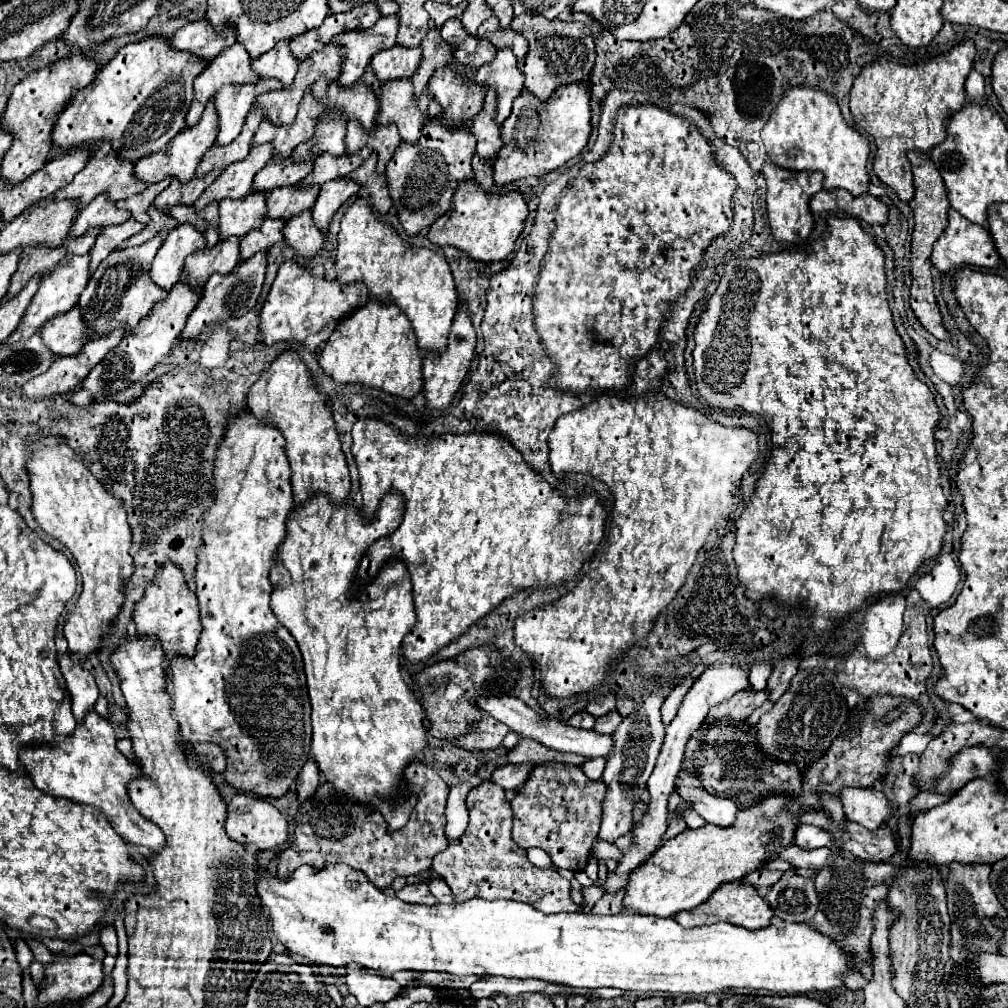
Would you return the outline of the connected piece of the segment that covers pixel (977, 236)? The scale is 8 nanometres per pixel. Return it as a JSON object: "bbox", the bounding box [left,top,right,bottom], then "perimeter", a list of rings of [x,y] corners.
{"bbox":[932,211,1002,273],"perimeter":[[[950,211],[948,215],[948,227],[942,233],[942,237],[934,243],[934,251],[932,251],[932,263],[940,273],[948,273],[948,271],[958,271],[962,267],[974,265],[974,267],[998,267],[1002,265],[1002,259],[996,251],[996,245],[988,233],[986,227],[968,223],[968,219],[964,219],[958,211]]]}

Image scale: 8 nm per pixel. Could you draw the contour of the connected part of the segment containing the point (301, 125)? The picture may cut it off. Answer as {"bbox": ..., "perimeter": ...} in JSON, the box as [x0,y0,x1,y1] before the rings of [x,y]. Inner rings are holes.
{"bbox":[252,91,320,159],"perimeter":[[[310,91],[304,95],[298,115],[296,115],[296,123],[292,125],[272,125],[268,121],[262,121],[254,139],[252,139],[252,147],[256,145],[264,145],[264,143],[272,143],[272,157],[280,157],[286,159],[290,157],[292,149],[308,139],[312,139],[314,135],[314,125],[320,111],[320,103],[310,95]]]}

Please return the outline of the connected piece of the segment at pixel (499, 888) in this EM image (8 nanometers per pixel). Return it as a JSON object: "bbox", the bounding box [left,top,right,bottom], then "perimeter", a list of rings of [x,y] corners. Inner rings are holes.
{"bbox":[432,781,578,913],"perimeter":[[[486,781],[470,789],[466,805],[470,811],[470,823],[466,833],[450,841],[448,849],[436,855],[432,865],[432,869],[454,891],[454,901],[466,901],[472,897],[514,899],[528,903],[542,913],[578,911],[578,905],[570,899],[570,881],[560,877],[556,869],[534,867],[528,861],[526,851],[518,849],[512,841],[512,809],[500,785]]]}

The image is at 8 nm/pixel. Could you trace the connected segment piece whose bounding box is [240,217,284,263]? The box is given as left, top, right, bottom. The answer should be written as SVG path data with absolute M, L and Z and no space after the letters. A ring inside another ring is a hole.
M266 217L260 229L254 229L246 237L242 237L240 263L244 263L244 259L250 259L252 255L256 255L258 251L268 251L274 243L280 243L284 239L282 229L284 229L282 219L268 219Z

